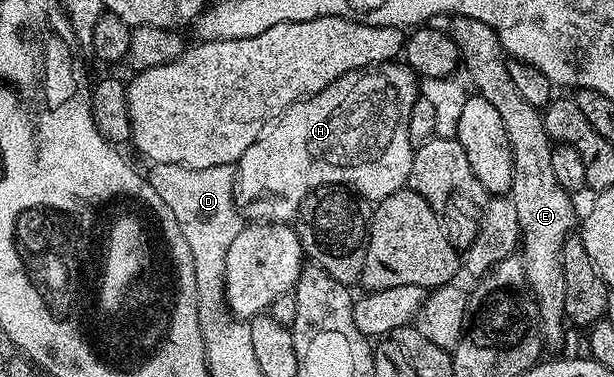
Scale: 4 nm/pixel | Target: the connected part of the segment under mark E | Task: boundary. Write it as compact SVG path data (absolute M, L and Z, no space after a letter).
M452 16L450 35L457 43L462 68L467 68L473 89L475 84L474 92L489 99L501 114L501 123L505 123L505 135L509 135L509 147L513 151L513 183L509 196L513 207L517 207L523 276L527 278L532 297L539 304L544 342L548 346L559 345L563 341L565 326L565 271L561 267L561 251L565 239L572 236L574 229L571 228L577 225L572 194L567 193L553 176L553 142L545 131L543 114L517 92L513 79L509 79L509 58L495 29L477 19Z

